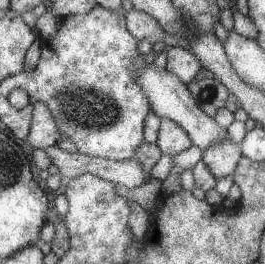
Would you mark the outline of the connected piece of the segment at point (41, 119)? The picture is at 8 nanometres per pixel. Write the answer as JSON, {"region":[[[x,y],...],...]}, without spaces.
{"region":[[[36,101],[31,107],[30,128],[26,140],[33,148],[55,146],[61,139],[54,119],[42,101]]]}

